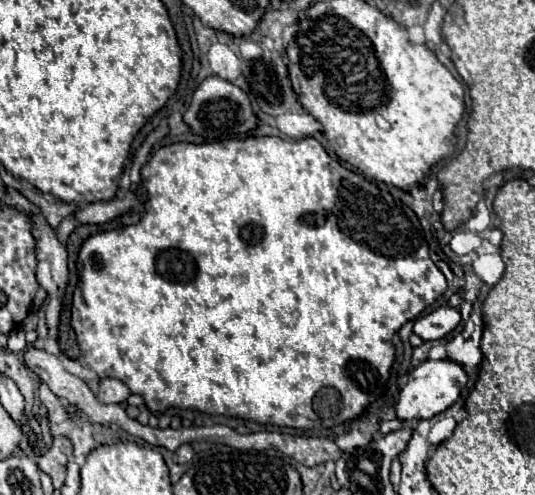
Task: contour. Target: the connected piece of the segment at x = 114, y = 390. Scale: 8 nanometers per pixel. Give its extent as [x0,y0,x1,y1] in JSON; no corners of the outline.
[97,378,129,404]

